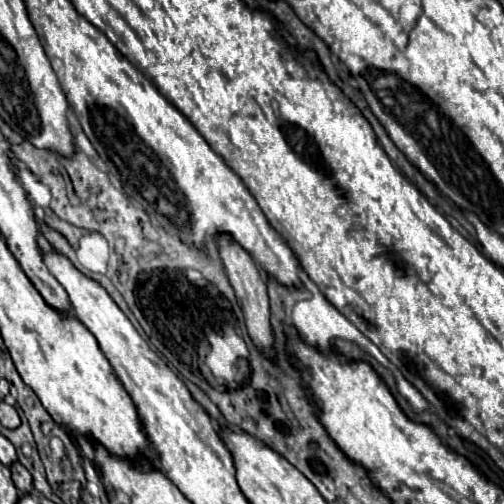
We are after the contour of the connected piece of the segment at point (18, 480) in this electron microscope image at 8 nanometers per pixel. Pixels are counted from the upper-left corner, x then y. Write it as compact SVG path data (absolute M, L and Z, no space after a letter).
M15 461L11 467L11 475L13 475L13 483L15 487L19 489L19 493L29 493L33 489L33 479L31 479L31 473L19 463Z

